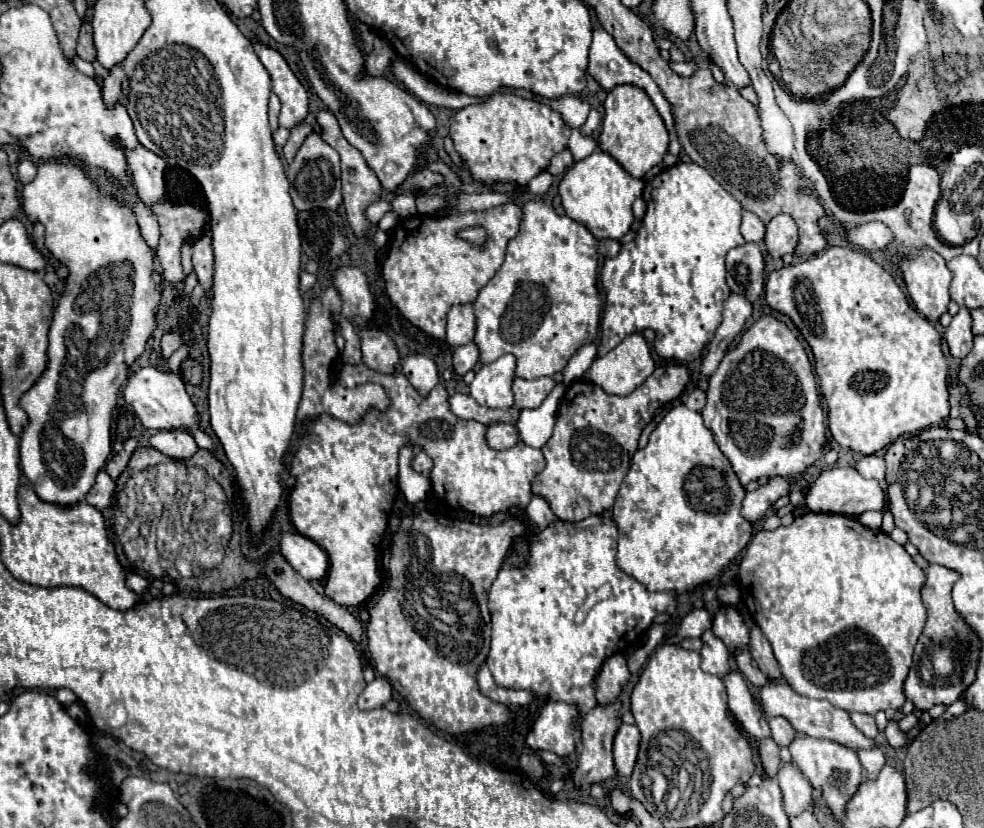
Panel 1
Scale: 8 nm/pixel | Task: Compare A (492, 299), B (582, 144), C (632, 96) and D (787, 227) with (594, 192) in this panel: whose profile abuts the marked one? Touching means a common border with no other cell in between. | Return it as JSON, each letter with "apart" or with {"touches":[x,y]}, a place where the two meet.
{"A":{"touches":[584,224]},"B":{"touches":[585,156]},"C":{"touches":[620,165]},"D":"apart"}

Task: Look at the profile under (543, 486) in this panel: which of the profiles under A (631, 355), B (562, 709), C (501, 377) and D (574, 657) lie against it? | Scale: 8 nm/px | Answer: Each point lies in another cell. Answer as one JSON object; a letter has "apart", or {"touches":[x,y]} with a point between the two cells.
{"A":{"touches":[615,394]},"B":"apart","C":"apart","D":{"touches":[580,519]}}

